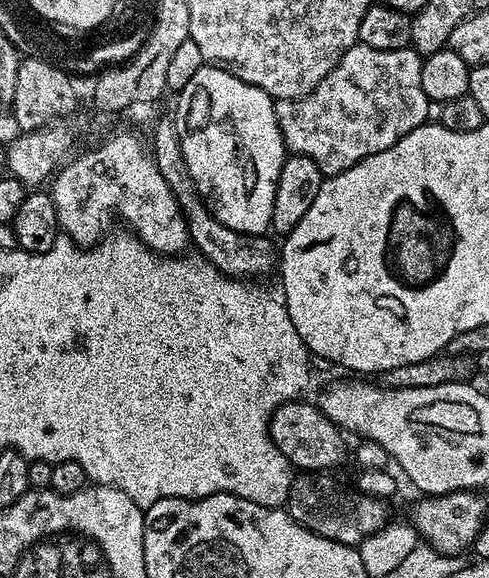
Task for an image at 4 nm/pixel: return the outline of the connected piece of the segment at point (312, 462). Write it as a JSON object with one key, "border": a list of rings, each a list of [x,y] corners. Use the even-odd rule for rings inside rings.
{"border":[[[306,400],[284,402],[269,421],[269,435],[279,448],[282,456],[289,461],[290,466],[301,472],[329,472],[345,458],[345,442],[341,427],[327,417],[320,405],[313,406]]]}

